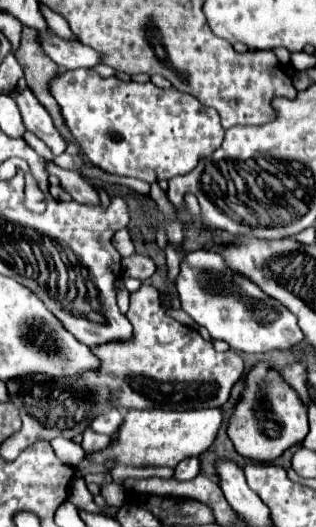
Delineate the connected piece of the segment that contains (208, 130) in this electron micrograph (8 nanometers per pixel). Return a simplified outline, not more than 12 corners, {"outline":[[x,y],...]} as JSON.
{"outline":[[61,71],[49,93],[81,153],[147,183],[223,141],[193,95]]}

